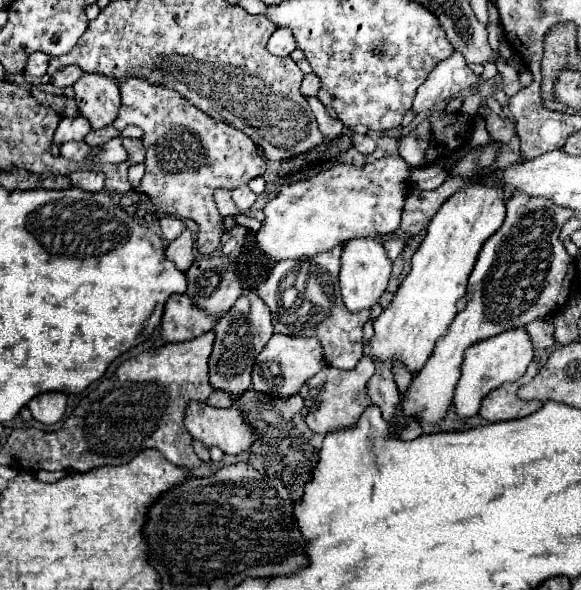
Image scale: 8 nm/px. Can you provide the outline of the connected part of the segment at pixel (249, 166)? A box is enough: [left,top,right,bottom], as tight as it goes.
[112,76,266,254]

